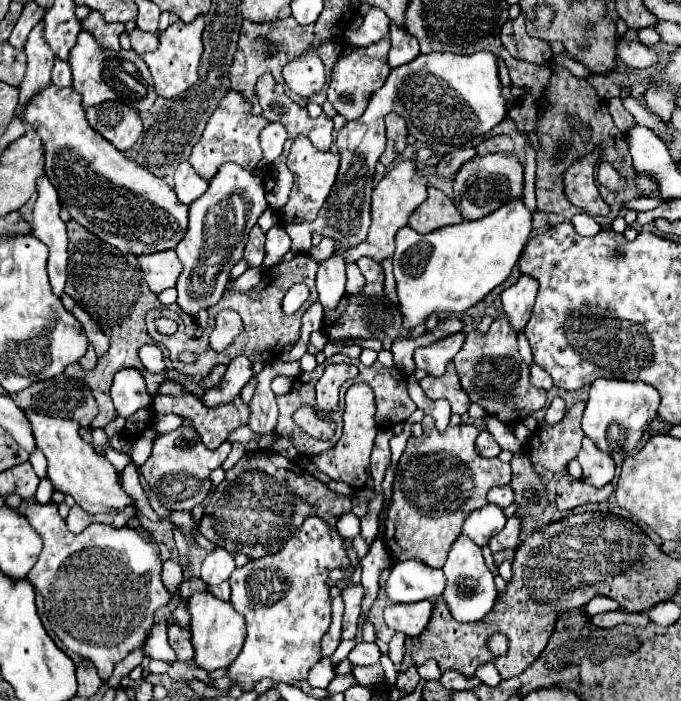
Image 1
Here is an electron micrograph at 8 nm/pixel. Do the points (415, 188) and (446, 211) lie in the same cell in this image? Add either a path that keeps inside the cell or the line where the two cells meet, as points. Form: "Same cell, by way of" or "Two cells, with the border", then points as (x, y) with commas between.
Two cells, with the border (408, 226), (409, 217), (413, 214), (413, 211), (420, 207), (428, 197), (428, 186)

